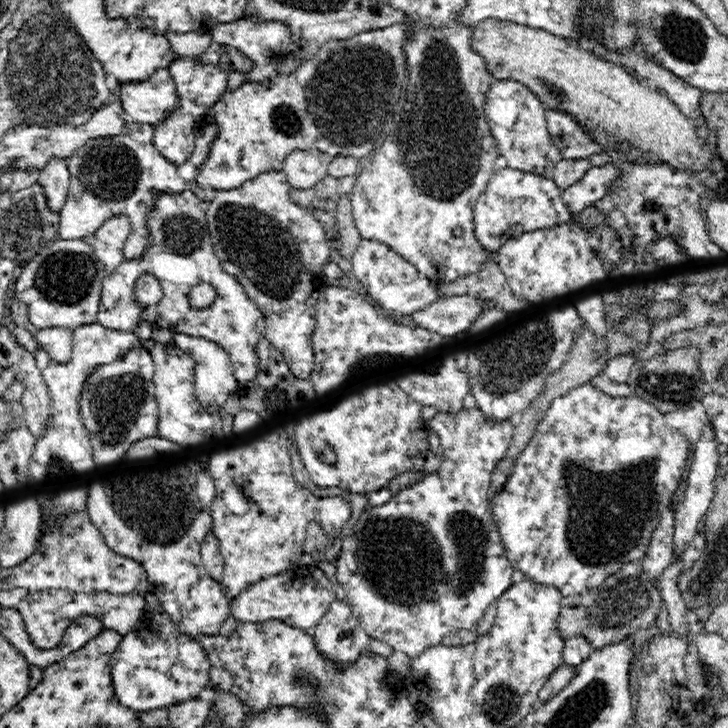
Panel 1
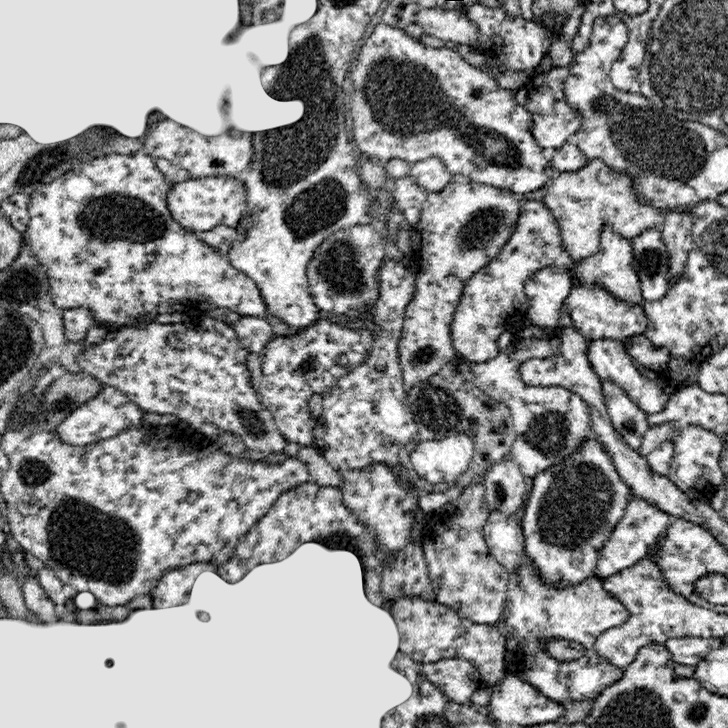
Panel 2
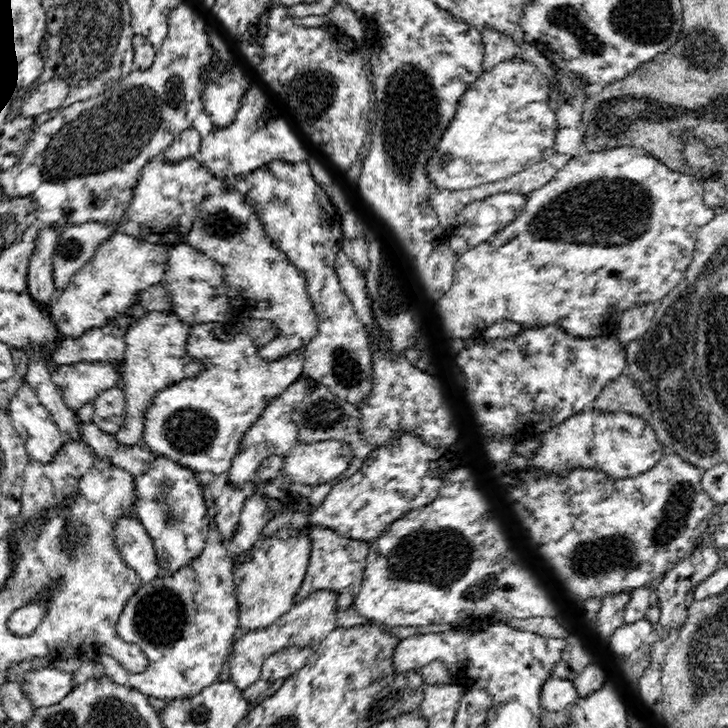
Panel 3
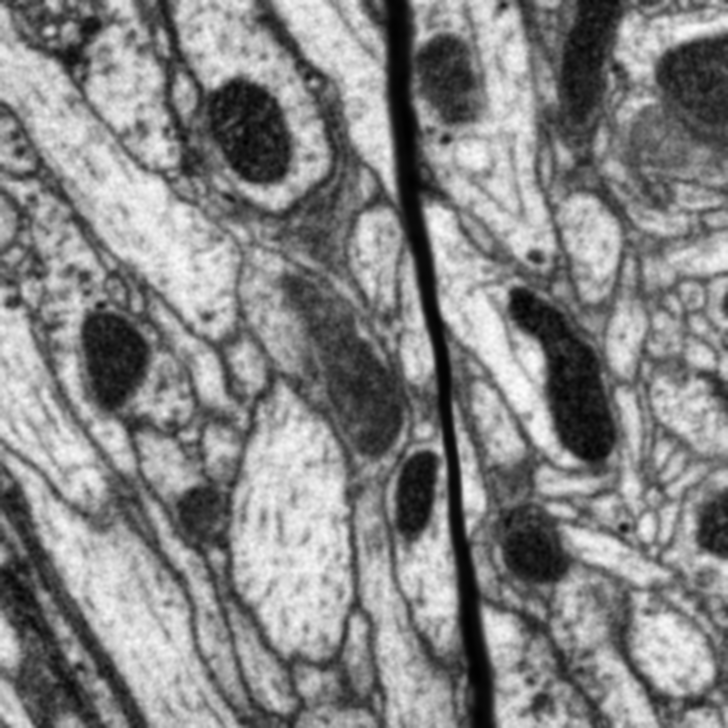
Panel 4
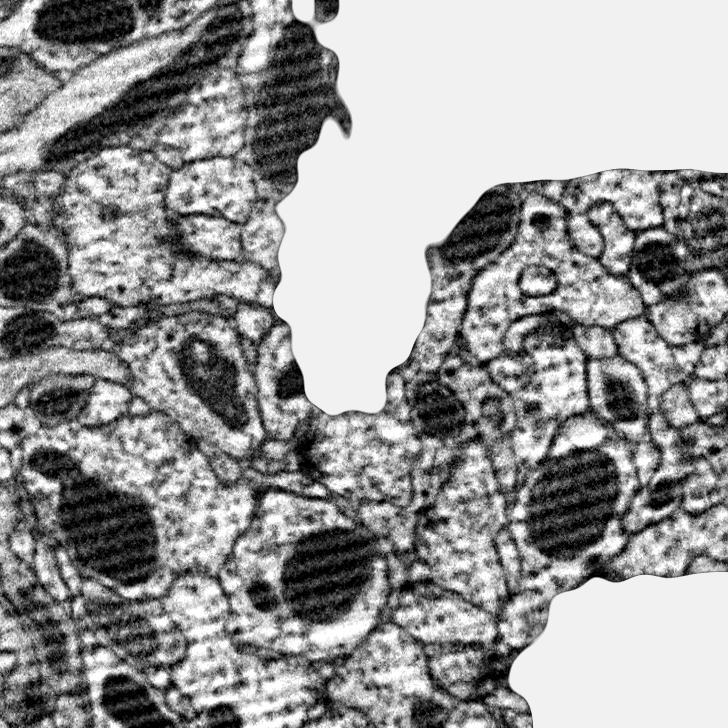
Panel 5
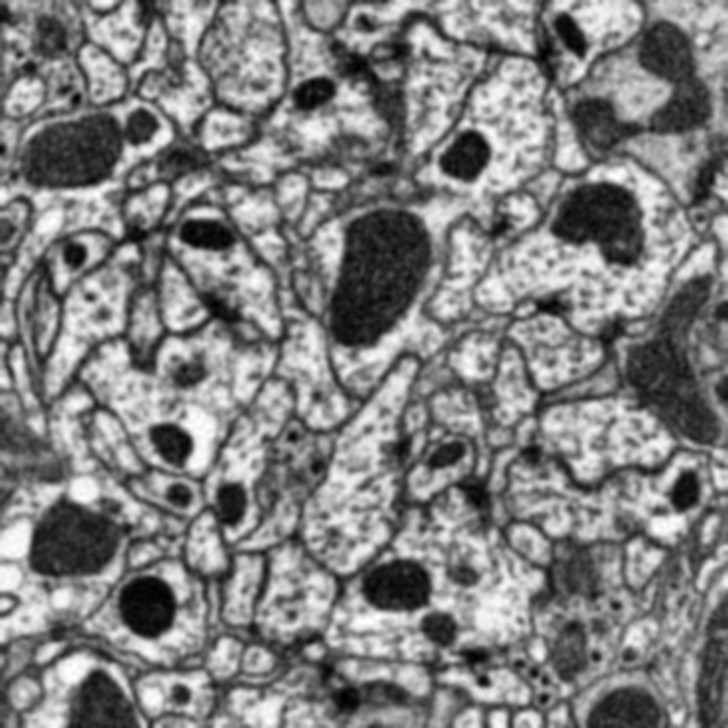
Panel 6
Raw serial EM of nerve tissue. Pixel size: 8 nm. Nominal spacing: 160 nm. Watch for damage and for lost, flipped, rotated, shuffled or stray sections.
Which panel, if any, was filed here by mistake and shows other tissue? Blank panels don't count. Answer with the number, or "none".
4

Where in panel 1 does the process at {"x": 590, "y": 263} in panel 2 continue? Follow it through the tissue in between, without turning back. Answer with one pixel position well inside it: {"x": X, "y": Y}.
{"x": 107, "y": 245}

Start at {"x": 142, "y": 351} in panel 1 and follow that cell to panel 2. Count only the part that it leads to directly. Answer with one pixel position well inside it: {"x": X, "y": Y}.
{"x": 630, "y": 422}

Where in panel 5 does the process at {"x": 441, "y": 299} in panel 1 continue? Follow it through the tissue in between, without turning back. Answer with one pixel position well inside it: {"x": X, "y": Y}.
{"x": 123, "y": 245}

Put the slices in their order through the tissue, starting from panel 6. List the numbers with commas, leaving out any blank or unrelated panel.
6, 3, 2, 5, 1

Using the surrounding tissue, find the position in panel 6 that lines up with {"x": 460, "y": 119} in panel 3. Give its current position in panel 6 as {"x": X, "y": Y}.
{"x": 480, "y": 118}

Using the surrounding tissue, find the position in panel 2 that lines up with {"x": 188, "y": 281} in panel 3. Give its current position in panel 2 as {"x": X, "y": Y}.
{"x": 555, "y": 285}

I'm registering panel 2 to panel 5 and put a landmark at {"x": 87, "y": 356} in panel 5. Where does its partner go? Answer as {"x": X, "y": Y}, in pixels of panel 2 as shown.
{"x": 80, "y": 365}

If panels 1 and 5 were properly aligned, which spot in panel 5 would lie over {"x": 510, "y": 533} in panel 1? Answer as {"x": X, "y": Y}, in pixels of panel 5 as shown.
{"x": 213, "y": 546}

